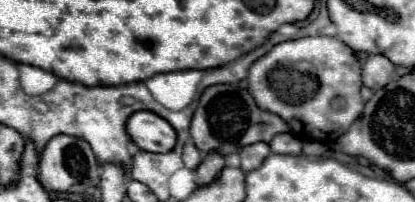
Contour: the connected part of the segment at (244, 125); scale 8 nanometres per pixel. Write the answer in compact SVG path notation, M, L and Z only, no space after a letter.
M211 85L201 95L201 101L197 105L197 111L191 121L191 137L195 141L195 147L203 153L221 153L223 157L231 153L243 151L247 145L265 141L269 143L275 135L287 133L289 127L285 121L281 121L277 115L267 113L259 109L249 95L247 89L237 85Z

